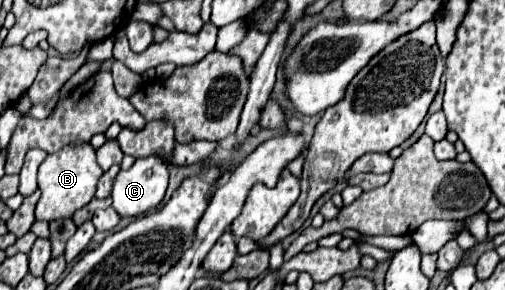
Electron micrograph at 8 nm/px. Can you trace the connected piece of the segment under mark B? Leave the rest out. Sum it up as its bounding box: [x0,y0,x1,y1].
[36,144,104,222]

